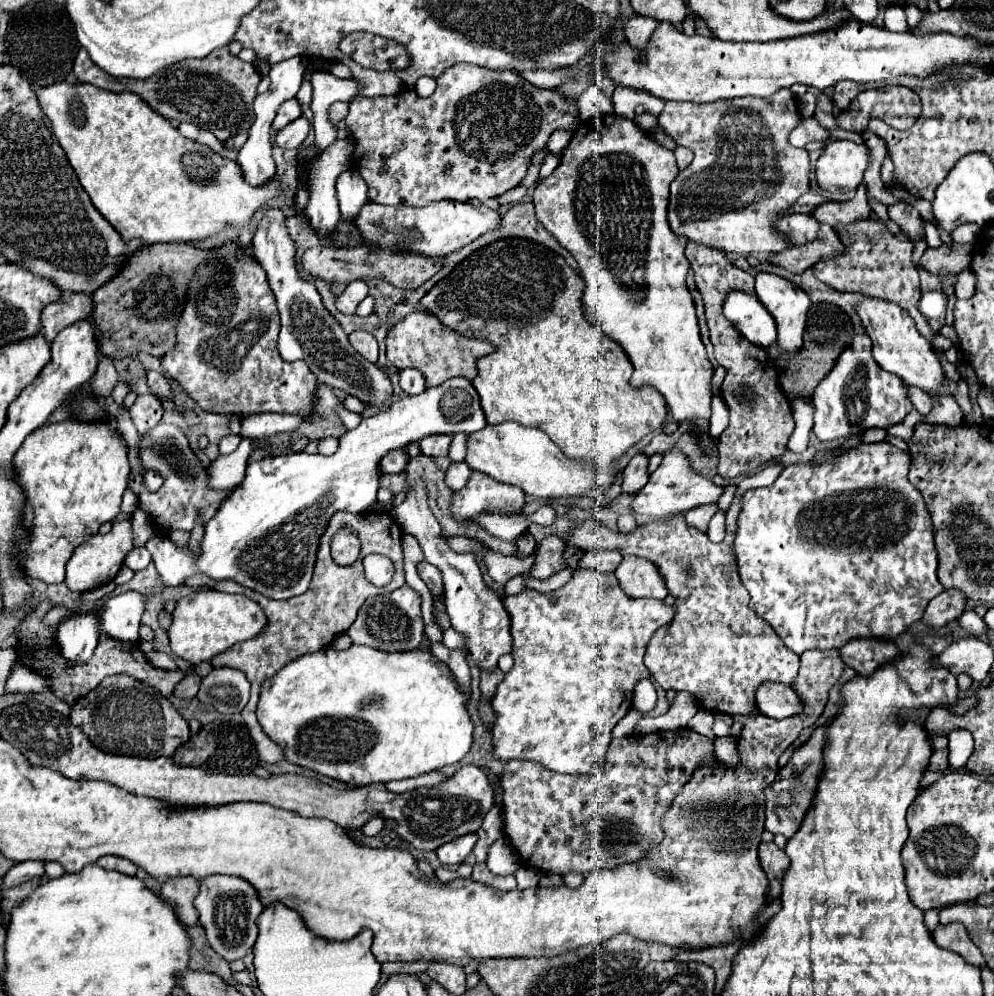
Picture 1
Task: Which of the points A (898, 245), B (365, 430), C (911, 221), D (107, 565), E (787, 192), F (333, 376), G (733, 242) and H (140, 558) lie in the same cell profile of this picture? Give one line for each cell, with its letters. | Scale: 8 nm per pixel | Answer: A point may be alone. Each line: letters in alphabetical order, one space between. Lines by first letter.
A
B
C
D
E G
F
H

